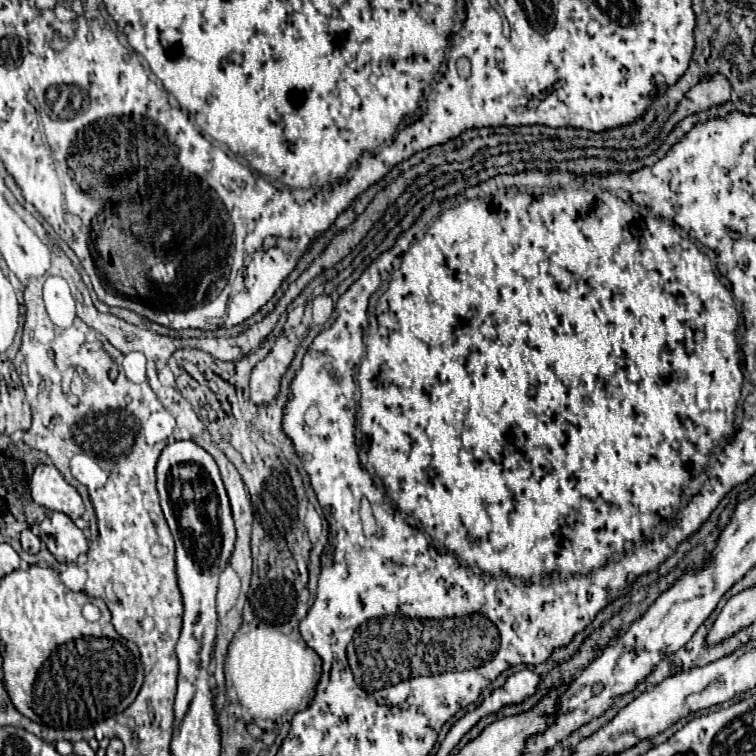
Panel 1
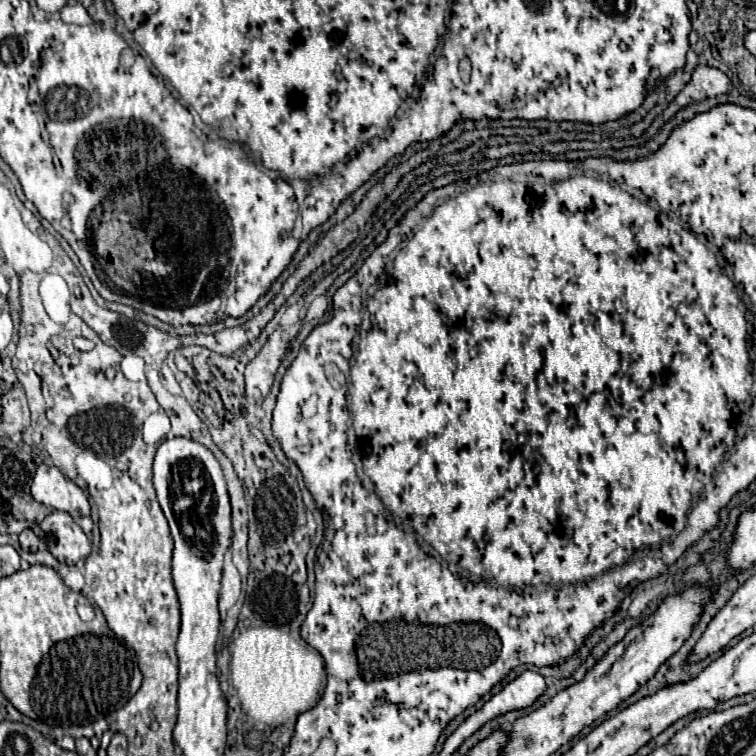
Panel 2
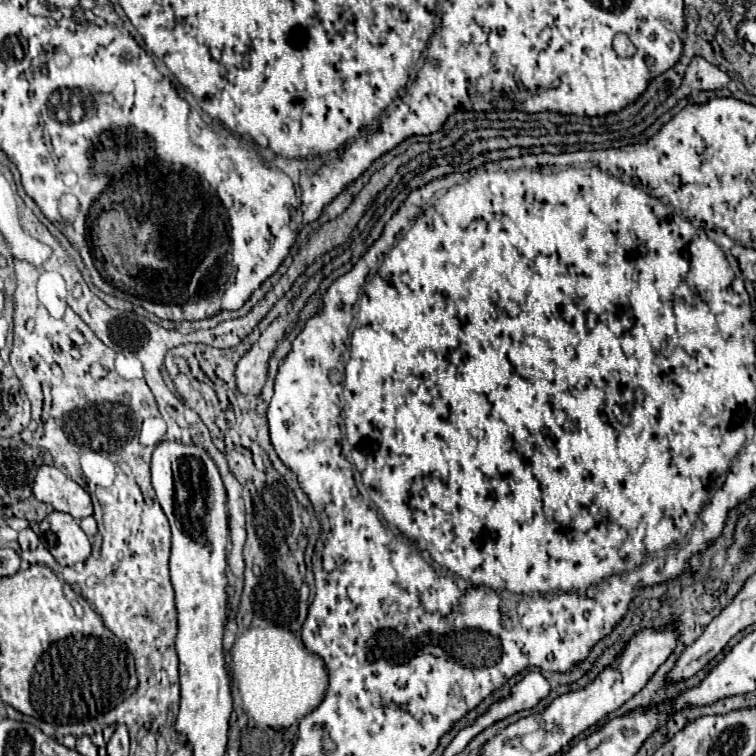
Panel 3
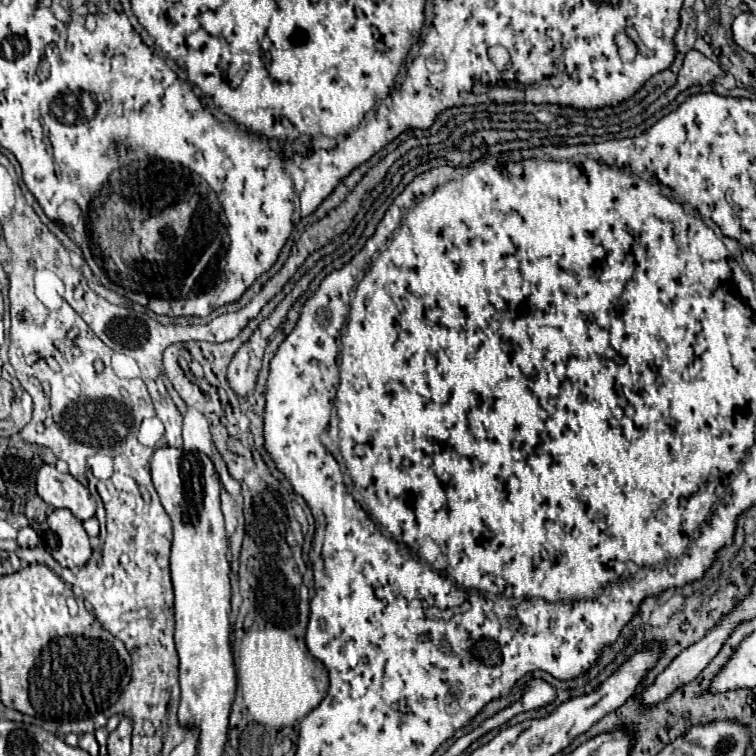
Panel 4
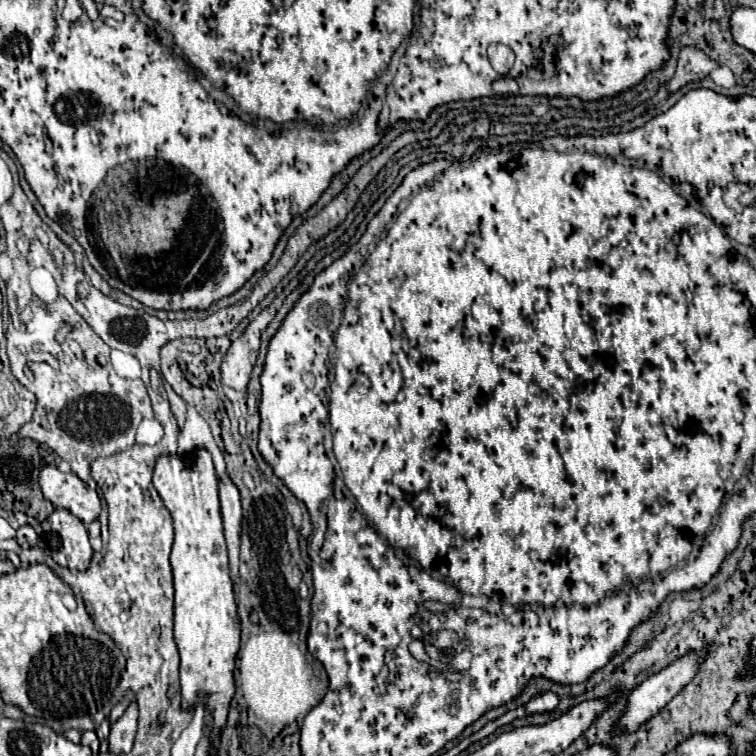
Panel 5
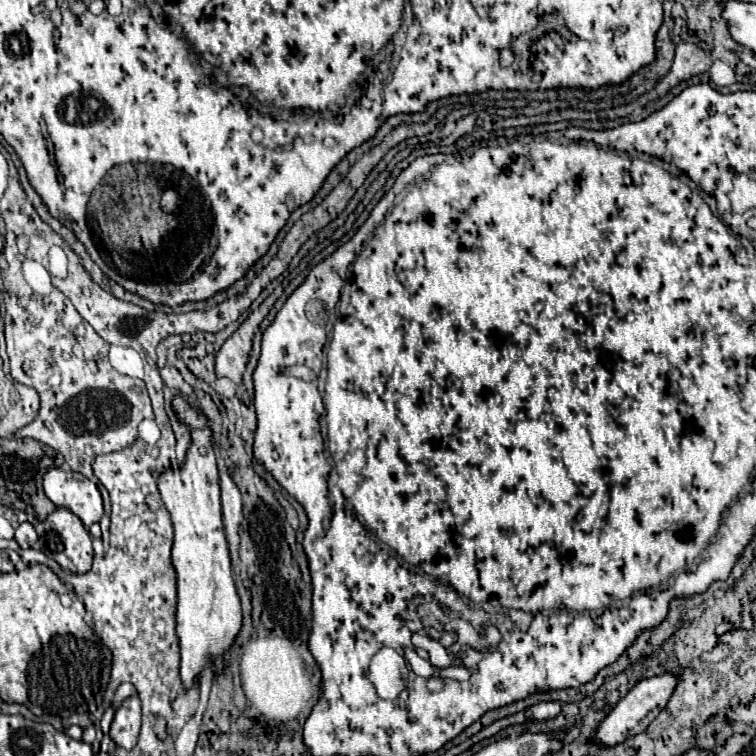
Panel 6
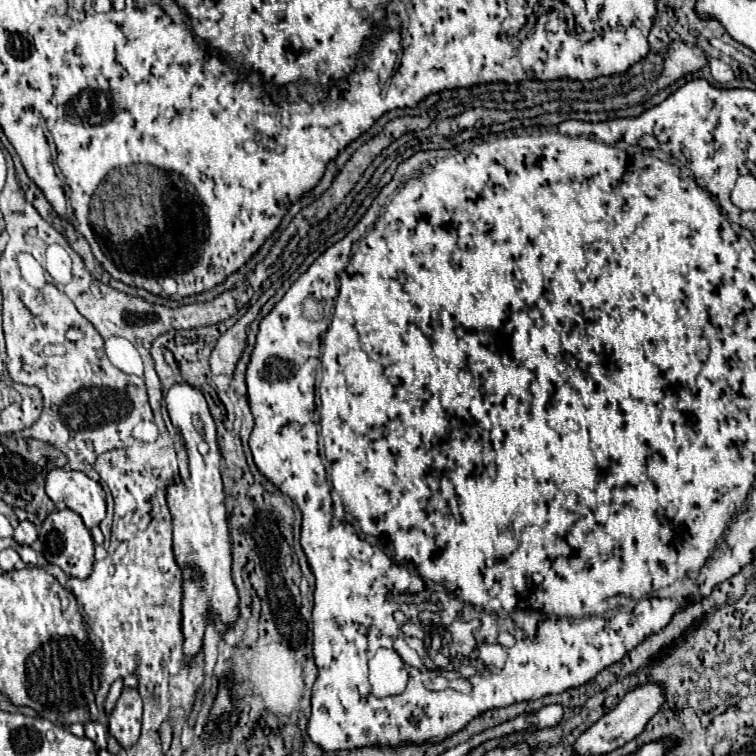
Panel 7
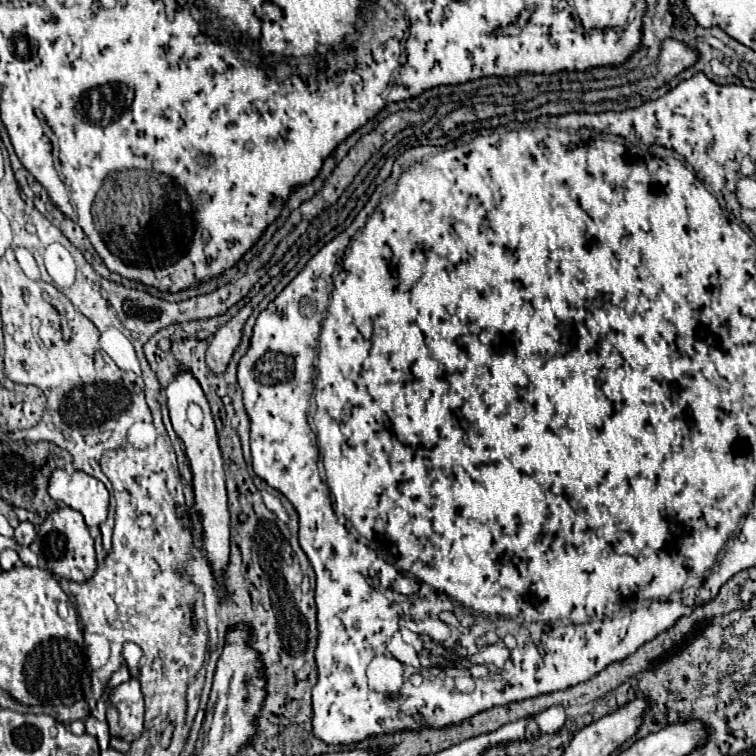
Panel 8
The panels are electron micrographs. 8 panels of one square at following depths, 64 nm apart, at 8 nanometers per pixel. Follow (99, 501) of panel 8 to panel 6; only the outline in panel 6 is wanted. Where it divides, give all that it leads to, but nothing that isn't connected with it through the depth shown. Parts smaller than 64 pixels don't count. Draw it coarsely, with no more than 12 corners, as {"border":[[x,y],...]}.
{"border":[[50,468],[44,492],[86,528],[104,514],[98,486],[78,472]]}

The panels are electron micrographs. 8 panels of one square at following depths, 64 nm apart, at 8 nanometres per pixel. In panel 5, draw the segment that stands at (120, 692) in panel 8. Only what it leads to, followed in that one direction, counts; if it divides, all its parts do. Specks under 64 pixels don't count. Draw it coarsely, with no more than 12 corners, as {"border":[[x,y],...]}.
{"border":[[136,702],[110,728],[112,754],[132,750],[138,706]]}

